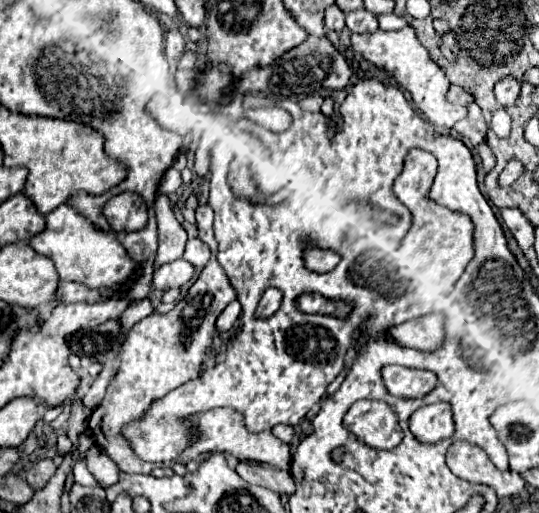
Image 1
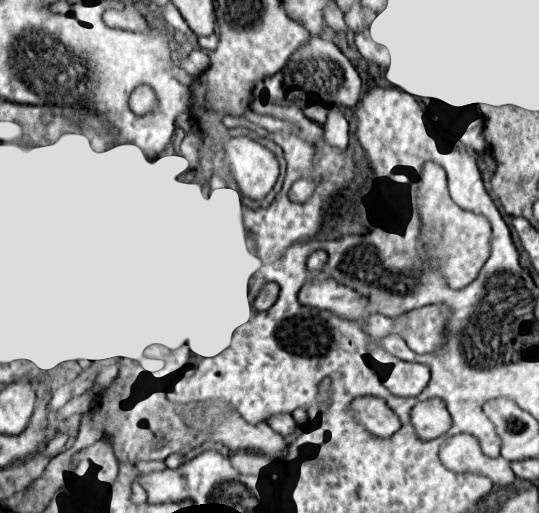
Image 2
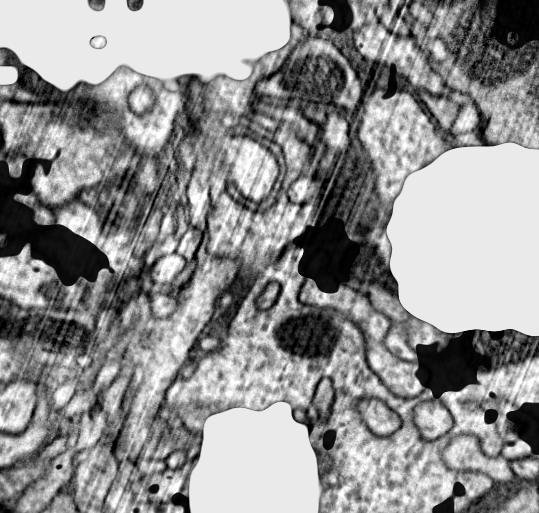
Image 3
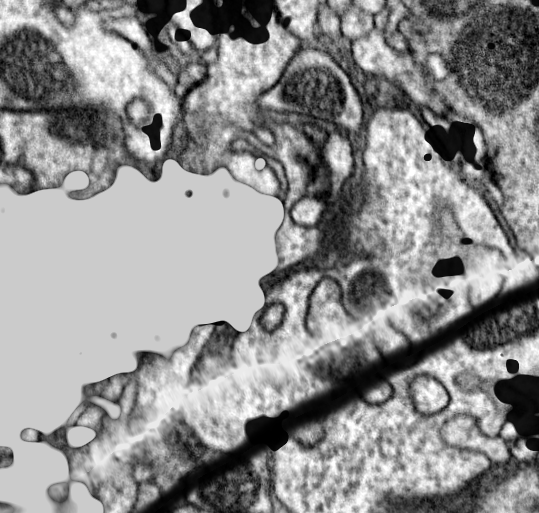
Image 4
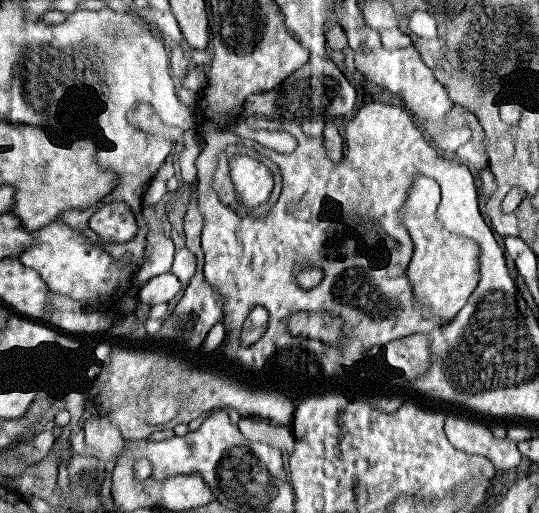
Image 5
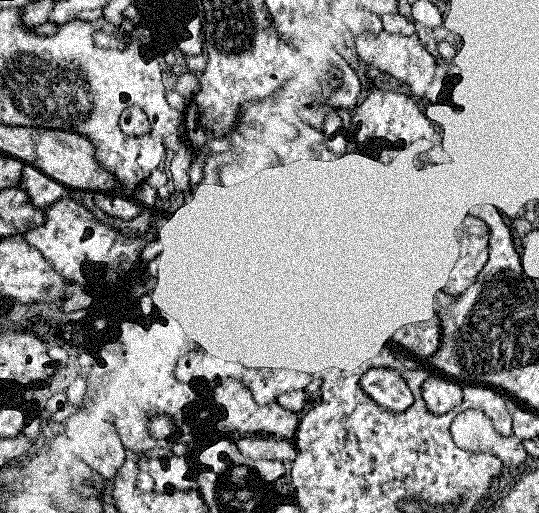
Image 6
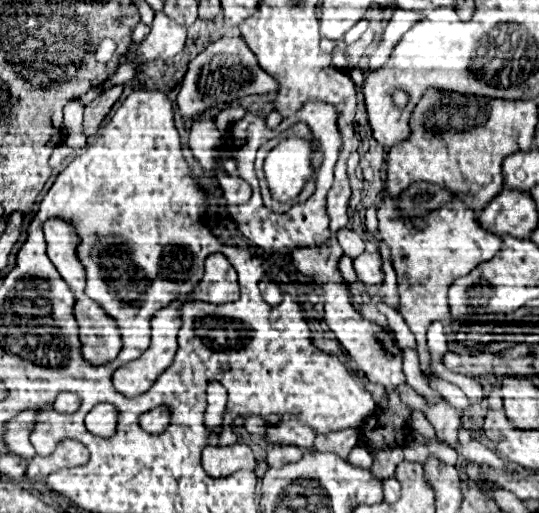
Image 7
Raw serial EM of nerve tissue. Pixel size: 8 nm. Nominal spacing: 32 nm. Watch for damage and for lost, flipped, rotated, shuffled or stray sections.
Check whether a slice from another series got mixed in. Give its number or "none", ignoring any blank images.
none

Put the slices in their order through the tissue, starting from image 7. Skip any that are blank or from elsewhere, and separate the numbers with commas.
7, 4, 3, 2, 6, 5, 1

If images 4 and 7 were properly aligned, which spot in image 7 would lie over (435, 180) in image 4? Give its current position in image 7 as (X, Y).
(111, 151)

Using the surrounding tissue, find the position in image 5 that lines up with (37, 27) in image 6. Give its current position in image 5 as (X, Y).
(46, 14)

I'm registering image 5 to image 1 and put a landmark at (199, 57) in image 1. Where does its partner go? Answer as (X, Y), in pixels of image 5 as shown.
(203, 80)

